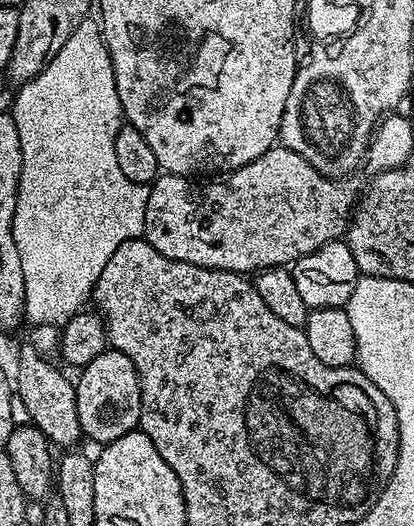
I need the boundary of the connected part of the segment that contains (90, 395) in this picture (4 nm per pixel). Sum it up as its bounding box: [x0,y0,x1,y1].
[76,350,141,446]

